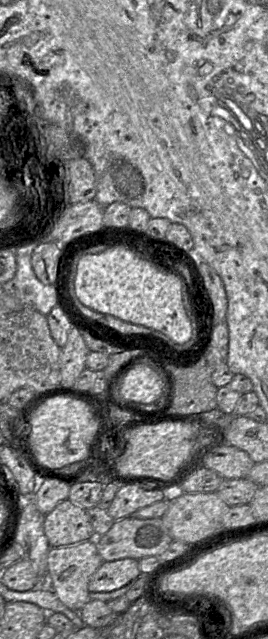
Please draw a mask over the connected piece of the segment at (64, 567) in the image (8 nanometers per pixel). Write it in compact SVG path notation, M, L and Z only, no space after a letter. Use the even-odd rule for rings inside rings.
M96 538L67 547L51 548L47 556L49 587L69 609L79 612L89 601L88 585L103 560L96 547Z

